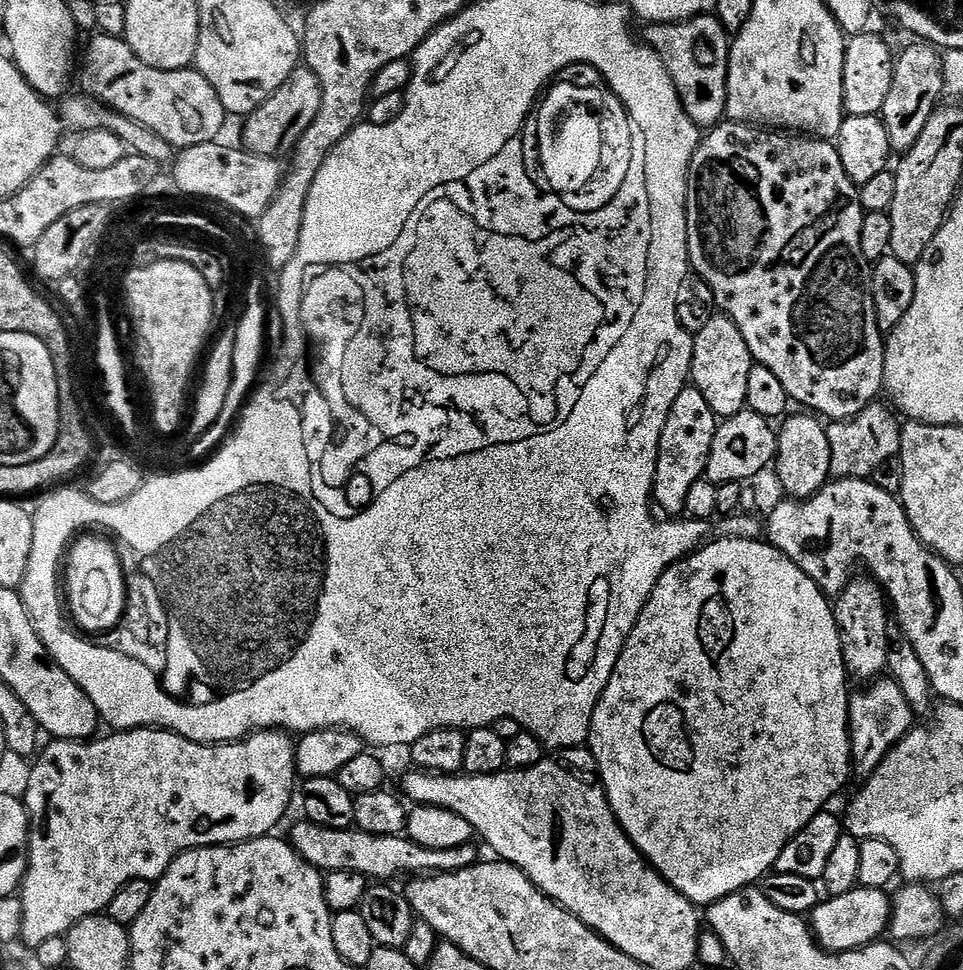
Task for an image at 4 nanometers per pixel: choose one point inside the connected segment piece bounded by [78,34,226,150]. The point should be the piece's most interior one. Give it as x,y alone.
179,105

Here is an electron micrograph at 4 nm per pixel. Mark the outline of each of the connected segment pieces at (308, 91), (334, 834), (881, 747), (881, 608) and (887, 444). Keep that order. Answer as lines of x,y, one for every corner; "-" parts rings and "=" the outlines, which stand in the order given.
298,66
273,96
266,98
266,102
262,102
262,106
253,112
247,113
243,147
256,156
279,157
280,147
287,142
288,135
293,132
293,137
299,138
308,129
310,122
314,122
321,104
322,86
318,78
307,66
=
311,822
299,823
293,826
290,835
292,849
307,864
313,864
324,874
350,870
376,882
388,882
391,876
415,878
421,874
457,872
474,867
481,859
479,850
472,842
450,850
430,850
404,836
371,836
352,828
323,828
=
891,678
869,683
865,692
851,693
848,702
848,736
852,739
852,767
855,775
867,778
874,774
894,745
899,744
914,727
914,713
906,696
=
853,578
849,580
844,591
835,597
834,611
840,631
842,658
849,677
856,679
857,676
863,682
875,681
888,667
890,608
886,603
884,589
871,578
=
880,402
873,404
860,412
852,420
833,421
828,427
827,437
830,440
831,462
830,470
833,479
867,479
881,464
895,457
900,450
901,425
887,416
887,408

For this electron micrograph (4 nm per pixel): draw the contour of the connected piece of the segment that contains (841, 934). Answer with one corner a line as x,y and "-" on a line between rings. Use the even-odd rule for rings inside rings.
856,887
850,894
841,896
828,896
821,899
820,903
810,913
810,927
812,935
816,937
817,944
826,952
852,952
855,948
865,948
867,944
875,944
881,939
883,932
887,933
892,919
892,900
889,893
883,888

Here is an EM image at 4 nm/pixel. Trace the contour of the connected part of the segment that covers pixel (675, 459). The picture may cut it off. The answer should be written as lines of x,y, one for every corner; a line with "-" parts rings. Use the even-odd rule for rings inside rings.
689,386
674,398
674,406
670,406
670,414
666,418
666,426
662,430
656,473
652,483
652,499
655,507
660,508
668,518
676,518
684,512
686,494
690,494
690,486
698,482
708,471
710,446
714,442
714,434
718,427
718,418
714,410
710,410
710,402
702,398
695,386

